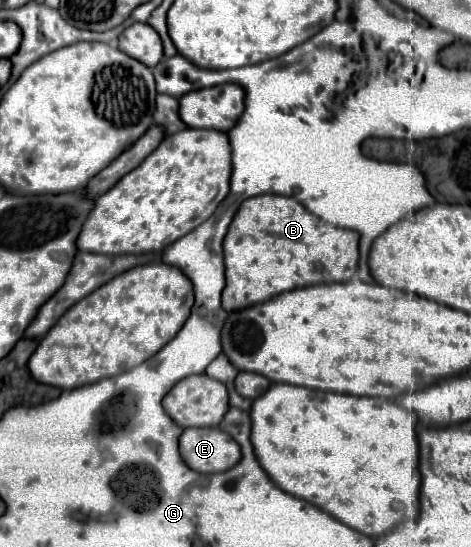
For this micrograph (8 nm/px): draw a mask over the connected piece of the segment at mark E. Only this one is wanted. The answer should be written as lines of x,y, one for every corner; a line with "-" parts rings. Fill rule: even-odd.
187,428
179,448
185,464
201,474
225,472
241,460
241,446
219,428

